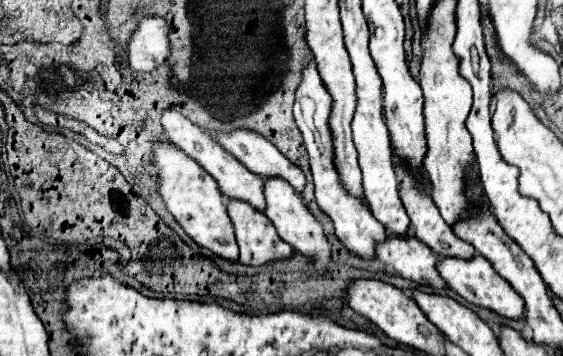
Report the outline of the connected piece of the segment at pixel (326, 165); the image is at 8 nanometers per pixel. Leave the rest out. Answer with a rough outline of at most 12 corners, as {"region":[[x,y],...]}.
{"region":[[313,56],[295,98],[315,200],[355,256],[387,240],[369,208],[347,196],[331,162],[331,96]]}

